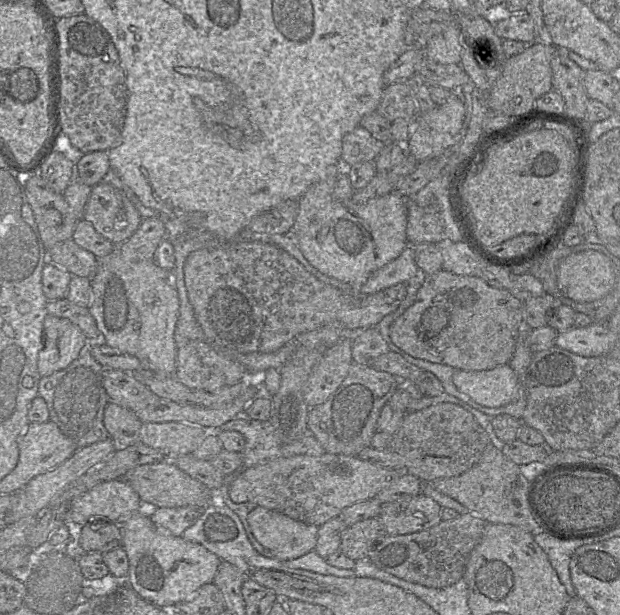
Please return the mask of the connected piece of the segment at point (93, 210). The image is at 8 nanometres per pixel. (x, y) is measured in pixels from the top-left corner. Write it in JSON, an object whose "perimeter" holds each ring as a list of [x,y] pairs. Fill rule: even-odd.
{"perimeter":[[[103,181],[91,188],[82,218],[114,245],[131,237],[143,220],[125,192]]]}

